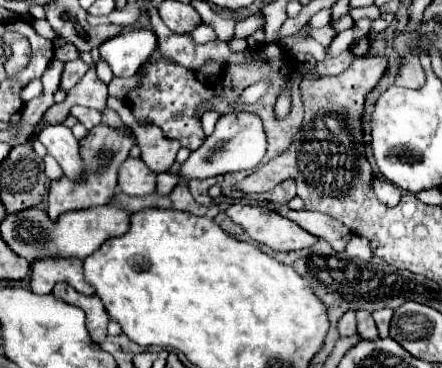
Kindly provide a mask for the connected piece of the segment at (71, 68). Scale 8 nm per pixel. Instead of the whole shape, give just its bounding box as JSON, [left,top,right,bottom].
[59,60,89,90]

